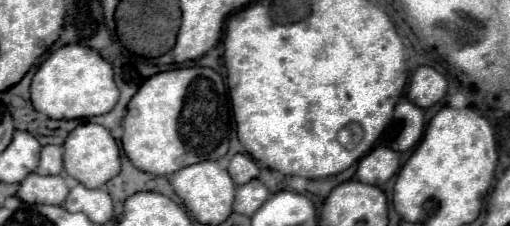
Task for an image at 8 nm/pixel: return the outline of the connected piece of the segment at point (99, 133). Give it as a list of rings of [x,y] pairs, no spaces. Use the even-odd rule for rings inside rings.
[[[94,122],[76,126],[64,142],[64,170],[68,176],[90,188],[102,188],[120,172],[120,148],[112,134]]]

